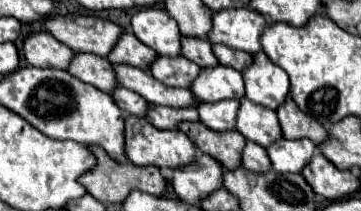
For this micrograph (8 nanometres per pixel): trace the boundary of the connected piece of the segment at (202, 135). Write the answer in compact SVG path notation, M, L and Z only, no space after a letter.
M183 121L179 123L179 131L183 131L197 149L217 159L225 169L241 167L241 149L245 137L239 135L239 131L213 131L201 121Z

